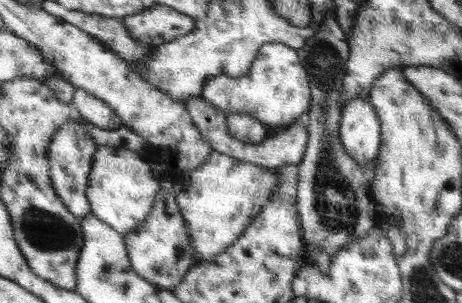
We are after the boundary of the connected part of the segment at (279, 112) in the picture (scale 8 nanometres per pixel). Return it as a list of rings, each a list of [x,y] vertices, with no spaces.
[[[268,42],[259,48],[245,75],[232,78],[224,75],[210,77],[202,88],[202,98],[225,113],[250,113],[266,126],[288,126],[308,112],[310,106],[308,75],[294,48],[282,42]]]

